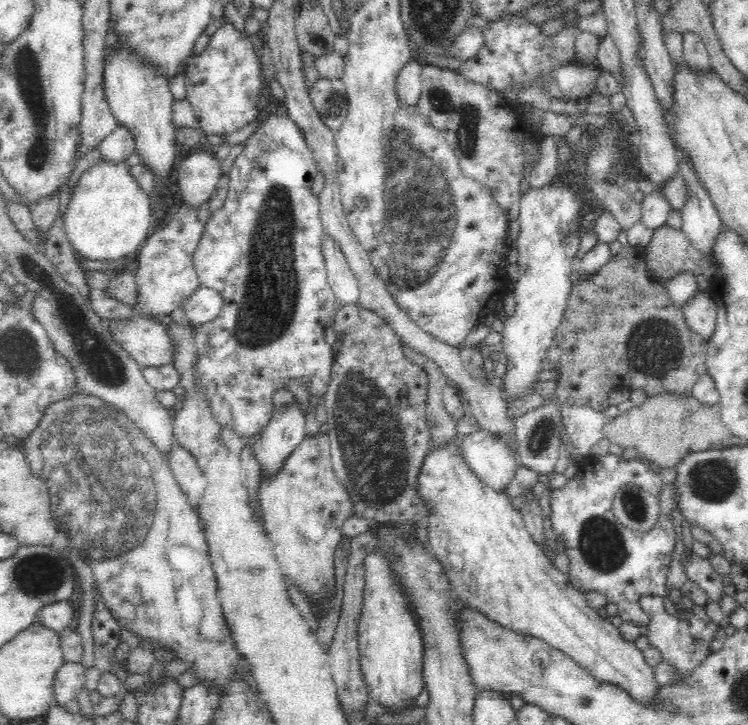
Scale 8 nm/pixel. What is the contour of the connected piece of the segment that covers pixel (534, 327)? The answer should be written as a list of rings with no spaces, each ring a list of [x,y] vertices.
[[[550,182],[541,188],[530,187],[520,196],[519,217],[520,231],[514,240],[514,247],[518,251],[517,260],[519,278],[514,281],[513,293],[517,305],[511,317],[507,317],[502,333],[504,353],[508,358],[506,374],[502,377],[507,392],[504,401],[509,406],[510,399],[519,399],[526,393],[534,392],[537,376],[542,371],[541,363],[547,357],[547,351],[554,345],[555,332],[564,316],[577,264],[576,254],[579,250],[582,234],[582,198],[571,186],[564,184],[554,185]]]

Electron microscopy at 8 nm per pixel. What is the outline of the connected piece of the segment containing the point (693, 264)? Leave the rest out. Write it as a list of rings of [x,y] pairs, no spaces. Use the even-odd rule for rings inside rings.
[[[668,225],[656,228],[646,246],[646,254],[644,254],[643,260],[649,273],[660,284],[666,285],[670,278],[680,274],[680,272],[690,272],[695,274],[700,291],[711,292],[715,288],[716,270],[714,269],[712,255],[704,256],[699,250],[696,250],[680,228],[674,229]]]

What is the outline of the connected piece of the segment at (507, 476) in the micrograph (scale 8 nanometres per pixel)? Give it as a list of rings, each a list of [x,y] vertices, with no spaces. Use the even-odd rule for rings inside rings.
[[[480,428],[460,436],[459,454],[485,485],[498,492],[503,492],[518,468],[516,454],[511,452],[505,440]]]

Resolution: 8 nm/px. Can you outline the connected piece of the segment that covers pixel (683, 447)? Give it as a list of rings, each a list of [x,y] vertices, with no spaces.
[[[666,392],[648,396],[641,407],[620,413],[603,426],[603,438],[624,449],[636,449],[639,458],[654,469],[675,468],[691,452],[726,448],[730,446],[732,436],[722,422],[719,404],[706,406],[693,396],[680,398]]]

